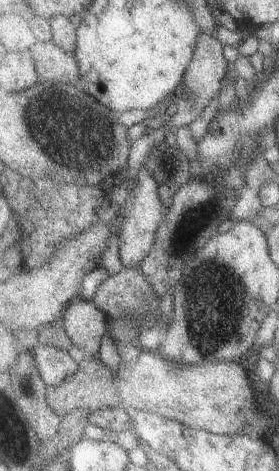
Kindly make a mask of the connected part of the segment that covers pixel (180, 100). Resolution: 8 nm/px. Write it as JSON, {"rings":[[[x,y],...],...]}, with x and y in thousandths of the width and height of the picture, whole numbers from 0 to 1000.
{"rings":[[[720,68],[706,87],[706,108],[699,113],[699,127],[677,140],[663,172],[627,208],[627,217],[638,223],[638,236],[591,261],[584,278],[606,287],[638,272],[670,270],[685,261],[699,261],[720,240],[756,223],[763,210],[781,210],[803,189],[799,172],[821,155],[821,130],[806,125],[806,96],[778,83],[774,76],[742,74],[742,70]]]}

